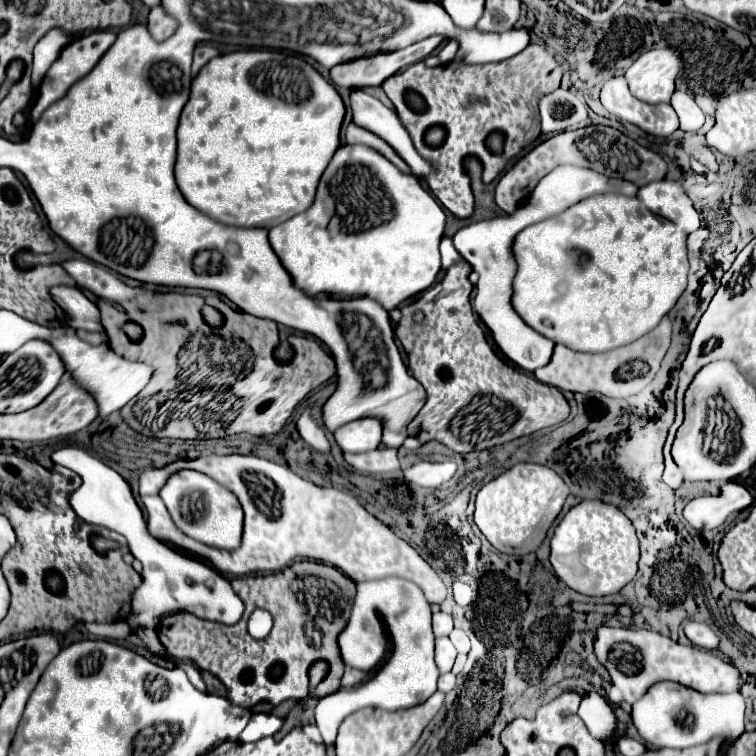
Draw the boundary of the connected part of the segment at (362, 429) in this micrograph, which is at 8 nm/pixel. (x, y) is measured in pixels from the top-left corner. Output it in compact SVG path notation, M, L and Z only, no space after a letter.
M357 419L335 431L335 441L343 453L363 453L377 449L381 443L381 421Z

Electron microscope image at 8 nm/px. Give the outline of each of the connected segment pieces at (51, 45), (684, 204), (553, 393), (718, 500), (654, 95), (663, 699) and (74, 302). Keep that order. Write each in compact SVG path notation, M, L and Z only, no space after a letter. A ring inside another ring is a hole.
M51 29L33 51L31 83L38 87L47 73L47 69L53 65L53 61L61 55L63 47L67 45L67 33L61 29Z
M653 181L641 187L637 197L649 211L683 227L687 233L693 233L701 227L701 219L693 209L691 199L677 181Z
M463 259L457 261L455 265L451 265L439 283L435 283L433 287L423 291L421 297L417 297L413 303L401 307L403 317L395 329L395 335L401 341L407 357L409 357L407 367L409 367L411 375L427 391L427 403L421 409L423 423L419 427L417 439L421 443L439 441L457 453L483 451L483 449L489 449L495 445L503 445L507 441L519 439L519 437L535 433L539 429L557 425L569 417L569 403L565 401L561 391L557 391L555 387L549 387L549 385L541 385L537 379L533 379L533 375L527 377L525 373L517 371L515 367L509 367L495 353L495 349L487 343L485 333L479 327L479 323L475 321L473 311L471 311L469 293L471 293L473 285L467 279L469 273L471 273L471 265ZM415 311L425 313L425 319L421 325L415 325L411 321ZM481 395L487 395L487 399L489 399L487 405L477 403L477 397L481 397Z
M725 483L723 491L715 497L695 497L683 507L683 517L697 531L717 529L729 513L743 511L753 503L753 493L741 483Z
M651 49L627 69L625 79L637 99L645 103L669 103L679 71L681 57L673 49Z
M657 683L653 685L635 705L631 711L633 723L639 735L655 749L661 747L693 747L709 741L715 735L727 731L727 725L743 725L743 711L745 701L741 693L699 693L679 683Z
M59 285L51 289L51 297L69 315L73 329L101 331L99 309L91 299L87 299L87 295L81 289Z

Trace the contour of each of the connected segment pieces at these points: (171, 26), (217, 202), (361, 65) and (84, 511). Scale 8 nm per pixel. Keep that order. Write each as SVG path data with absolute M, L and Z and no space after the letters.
M159 5L155 9L151 9L151 13L149 13L149 33L153 35L155 41L165 41L175 31L175 27L177 27L175 19L165 15Z
M263 49L219 55L213 57L191 83L191 97L181 113L177 129L175 179L183 197L195 209L219 223L269 229L303 213L313 203L317 183L341 145L339 133L345 117L345 105L337 89L311 65L301 67L301 61L297 61L299 69L307 75L305 81L309 85L309 93L303 97L297 95L297 99L291 93L283 95L281 69L293 63L285 63L283 55L285 53Z
M429 37L425 41L413 43L411 47L405 47L393 53L369 55L365 59L347 61L331 69L331 81L339 87L381 85L387 77L391 77L399 69L413 65L417 61L423 61L441 41L443 37Z
M61 447L51 455L53 463L65 465L67 469L73 469L81 479L81 487L75 489L69 495L69 505L73 511L77 511L77 517L91 523L101 525L111 531L121 533L135 559L143 565L141 585L131 593L131 613L127 615L127 625L131 629L135 627L151 627L156 629L165 615L185 611L199 619L217 621L223 625L235 625L243 615L243 603L239 595L233 591L231 583L213 567L209 567L203 561L185 559L177 555L169 545L157 541L145 525L143 513L133 499L129 483L111 467L101 463L99 459L91 457L87 451L79 447Z

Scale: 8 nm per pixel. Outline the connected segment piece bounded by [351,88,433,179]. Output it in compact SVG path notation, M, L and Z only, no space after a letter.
M353 88L351 91L351 109L353 109L353 123L389 143L393 151L409 165L413 177L427 179L431 175L433 163L429 163L417 153L409 133L405 131L393 109L385 107L379 99L363 93L360 88Z

